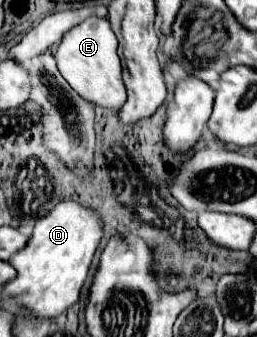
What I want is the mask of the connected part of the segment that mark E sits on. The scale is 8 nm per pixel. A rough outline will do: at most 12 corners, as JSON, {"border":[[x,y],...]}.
{"border":[[89,17],[59,43],[59,73],[85,101],[125,101],[117,37]]}

